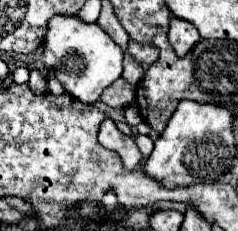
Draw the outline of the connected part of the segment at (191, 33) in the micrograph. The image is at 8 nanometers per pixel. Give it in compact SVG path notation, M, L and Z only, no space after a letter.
M172 17L168 39L170 39L170 45L174 47L174 51L182 57L184 53L188 53L188 49L192 49L192 45L196 45L200 41L200 35L196 33L196 27L192 23Z

